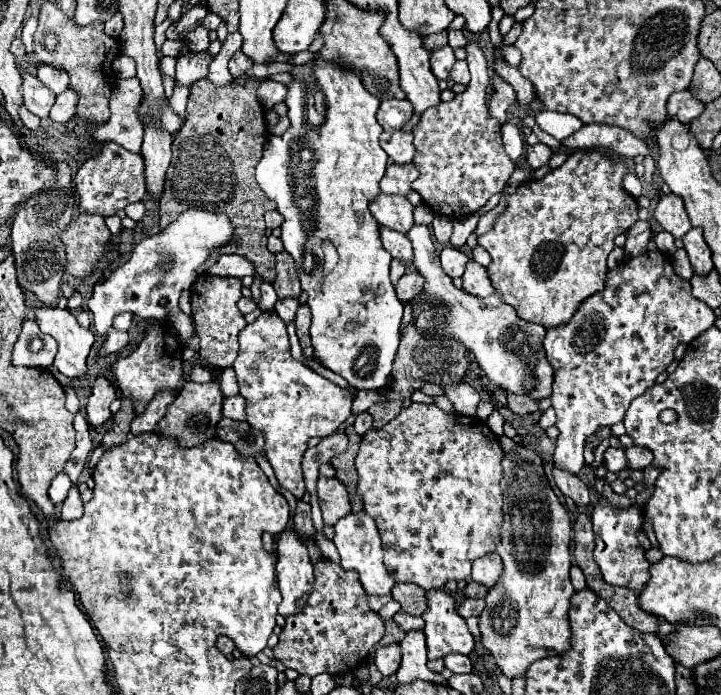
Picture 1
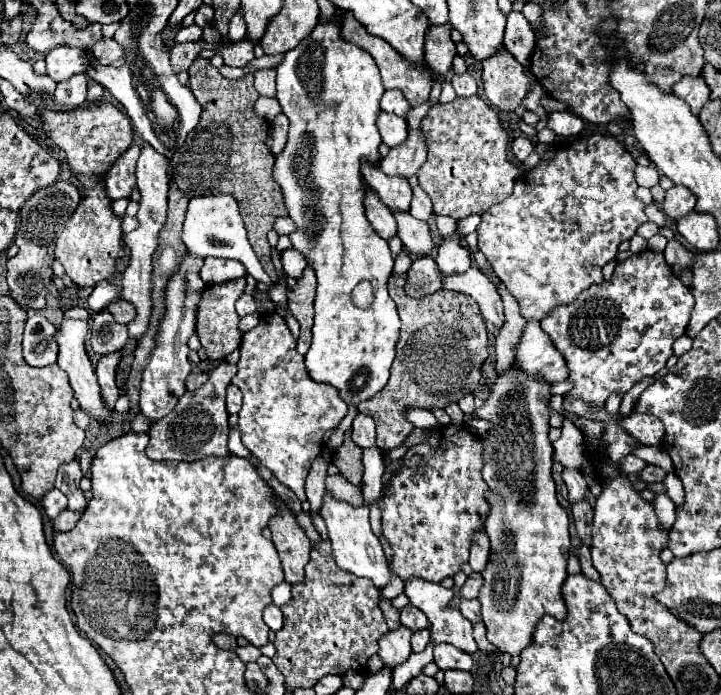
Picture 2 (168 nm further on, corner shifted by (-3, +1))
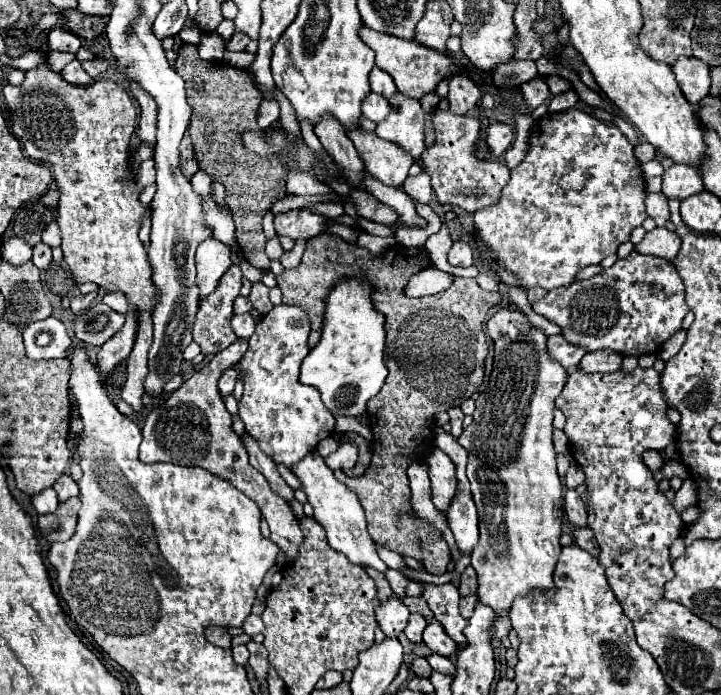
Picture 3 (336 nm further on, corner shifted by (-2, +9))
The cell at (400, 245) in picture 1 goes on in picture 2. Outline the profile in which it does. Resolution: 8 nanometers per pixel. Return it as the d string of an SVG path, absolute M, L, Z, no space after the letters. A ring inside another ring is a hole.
M367 188L365 214L367 214L367 220L371 222L373 230L375 230L383 240L389 240L389 238L397 236L397 222L395 222L393 212L375 196L375 192L371 192L371 188Z

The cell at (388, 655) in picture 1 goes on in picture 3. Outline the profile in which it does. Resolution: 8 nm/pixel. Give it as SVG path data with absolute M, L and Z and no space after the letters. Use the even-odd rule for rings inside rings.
M390 596L386 602L376 606L376 620L378 626L382 628L382 632L386 636L398 636L404 632L406 628L406 620L410 616L408 608L402 604L402 600L398 596Z

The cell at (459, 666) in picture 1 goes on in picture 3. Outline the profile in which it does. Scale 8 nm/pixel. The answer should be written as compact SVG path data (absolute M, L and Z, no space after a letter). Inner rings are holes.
M430 620L428 626L426 626L426 632L424 632L424 644L436 652L436 654L442 654L442 656L454 656L458 652L458 646L456 642L444 632L442 624L438 620Z

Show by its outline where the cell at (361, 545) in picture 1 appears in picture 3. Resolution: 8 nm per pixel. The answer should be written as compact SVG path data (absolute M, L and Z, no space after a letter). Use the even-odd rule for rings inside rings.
M312 450L292 468L292 474L300 480L300 488L304 490L304 494L308 496L308 502L314 508L314 518L324 526L328 544L334 550L346 554L348 560L354 564L372 566L378 572L386 572L388 568L380 560L380 556L376 552L376 544L366 530L366 518L364 518L364 510L358 502L358 496L346 484L342 484L334 478L334 472L326 466L324 458L316 450Z

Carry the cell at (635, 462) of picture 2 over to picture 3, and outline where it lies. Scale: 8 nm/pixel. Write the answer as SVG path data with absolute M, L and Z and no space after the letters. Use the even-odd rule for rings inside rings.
M658 450L646 452L646 454L644 454L644 462L646 462L646 466L648 466L652 472L658 472L658 470L664 466L664 458L662 458L662 454L660 454Z

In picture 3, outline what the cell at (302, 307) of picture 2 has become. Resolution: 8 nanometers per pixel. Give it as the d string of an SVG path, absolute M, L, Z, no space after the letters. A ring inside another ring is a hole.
M320 234L312 240L308 240L306 252L304 252L302 262L300 262L298 268L284 270L282 274L276 276L276 286L282 290L282 302L306 308L306 312L310 312L312 330L310 330L308 344L310 344L310 348L314 348L314 344L320 342L322 320L324 320L324 310L326 310L326 296L334 288L334 282L340 280L342 276L344 278L366 276L366 280L372 284L372 288L374 288L374 292L372 292L374 310L378 310L386 318L384 330L386 330L386 368L388 368L386 384L382 386L378 396L374 396L368 404L368 426L370 426L372 436L374 436L372 438L374 456L372 456L370 468L366 470L366 474L362 477L348 477L342 470L336 470L334 474L340 482L344 482L350 490L356 492L356 496L358 496L358 500L360 500L360 504L366 512L368 534L372 536L372 540L376 544L382 544L390 550L396 550L398 554L410 556L410 558L418 560L426 568L426 572L440 576L440 574L446 572L446 566L450 562L450 550L448 550L446 540L438 534L428 536L428 540L420 540L414 534L406 534L406 536L400 534L400 528L398 528L400 512L402 510L410 512L410 486L408 486L406 468L412 462L424 462L428 458L430 450L434 448L434 444L432 444L432 440L434 440L432 434L434 434L434 428L436 428L434 416L438 412L448 412L450 408L460 406L462 400L470 398L480 388L482 378L484 378L484 360L486 360L486 354L488 354L488 342L486 342L482 322L486 318L486 312L492 306L502 304L502 294L482 290L474 278L454 278L452 286L444 292L438 292L436 296L406 298L404 296L404 286L408 284L410 276L417 274L424 268L430 268L430 266L432 266L430 256L422 246L420 248L406 248L402 244L394 244L386 252L382 252L378 256L372 256L366 248L348 244L336 234Z

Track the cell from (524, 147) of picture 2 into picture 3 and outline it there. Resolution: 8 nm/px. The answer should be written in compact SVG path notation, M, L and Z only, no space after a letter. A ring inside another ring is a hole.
M496 122L496 124L490 124L486 128L486 144L488 144L488 150L492 156L500 156L502 152L506 152L512 142L514 142L514 132L508 124L504 122Z

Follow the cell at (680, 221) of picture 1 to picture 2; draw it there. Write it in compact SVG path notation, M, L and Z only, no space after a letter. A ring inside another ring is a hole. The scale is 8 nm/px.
M679 186L669 188L665 192L665 200L661 204L663 212L673 220L681 220L687 214L691 214L693 206L695 206L695 196L691 196L691 192L687 192L685 188L679 188Z

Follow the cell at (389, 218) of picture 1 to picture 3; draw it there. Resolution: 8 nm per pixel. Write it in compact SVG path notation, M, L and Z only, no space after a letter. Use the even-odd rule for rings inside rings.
M352 128L348 136L372 176L394 188L406 180L414 158L404 152L402 146L382 140L380 136L376 136L376 132L366 132L362 128Z

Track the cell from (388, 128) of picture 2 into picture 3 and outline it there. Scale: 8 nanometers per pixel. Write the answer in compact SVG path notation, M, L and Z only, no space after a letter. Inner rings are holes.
M370 92L364 100L362 100L362 116L374 122L382 122L386 118L386 112L390 112L390 104L384 96L378 96L374 92Z

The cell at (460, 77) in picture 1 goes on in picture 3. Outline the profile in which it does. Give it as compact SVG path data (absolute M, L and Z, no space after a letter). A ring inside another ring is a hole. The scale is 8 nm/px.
M452 76L450 78L450 92L448 92L448 102L450 102L450 112L452 114L466 114L470 108L476 106L476 102L482 98L482 90L466 76Z

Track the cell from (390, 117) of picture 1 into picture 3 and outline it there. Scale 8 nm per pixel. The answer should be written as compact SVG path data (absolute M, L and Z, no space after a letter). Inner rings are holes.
M374 68L374 70L370 72L370 88L372 88L372 92L382 94L382 96L386 96L386 98L390 98L390 96L396 92L394 82L392 82L392 78L388 76L388 72L382 72L380 68Z

